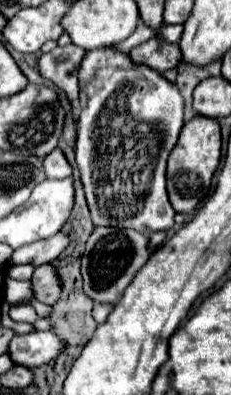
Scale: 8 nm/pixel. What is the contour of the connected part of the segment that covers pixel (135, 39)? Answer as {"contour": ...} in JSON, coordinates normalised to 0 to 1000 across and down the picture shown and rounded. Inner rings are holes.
{"contour":[[[610,46],[602,48],[597,58],[602,61],[589,76],[563,89],[563,94],[537,101],[537,116],[502,114],[502,124],[537,134],[558,134],[567,124],[641,104],[675,89],[667,76],[619,61],[623,56],[610,51]]]}

